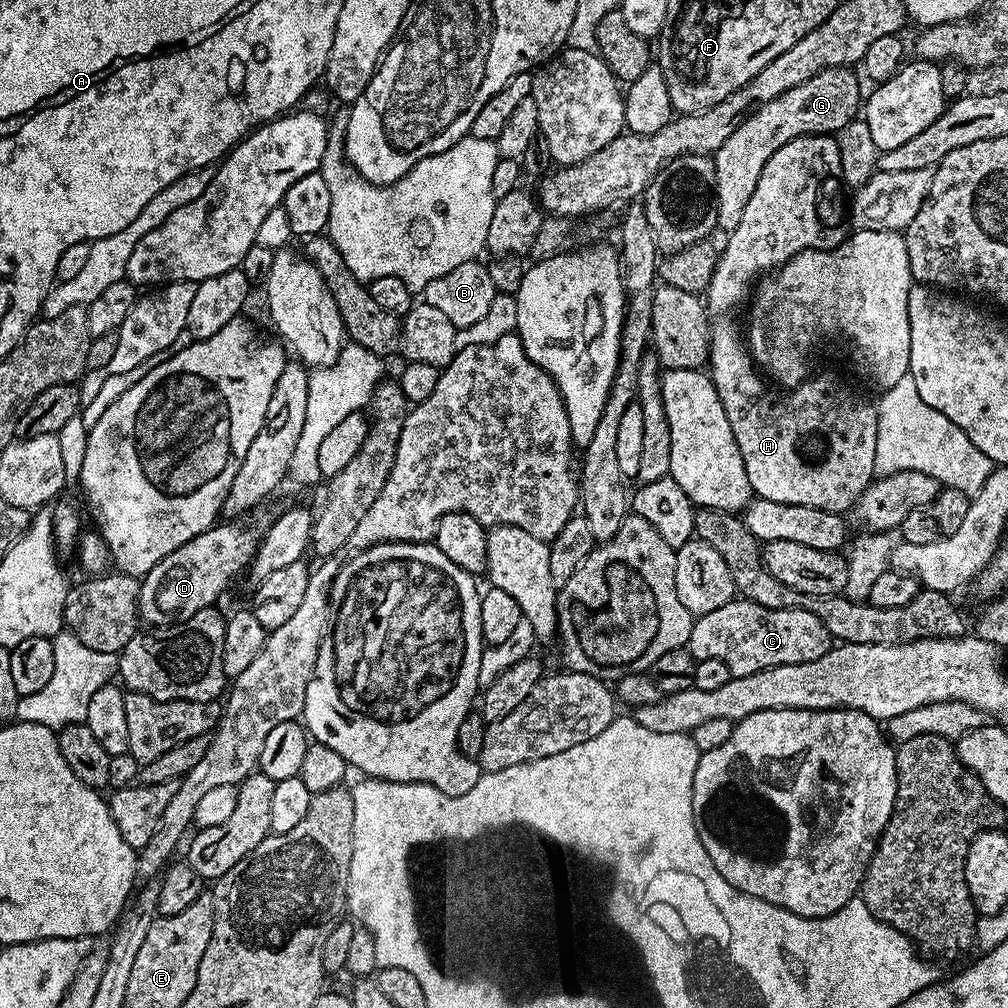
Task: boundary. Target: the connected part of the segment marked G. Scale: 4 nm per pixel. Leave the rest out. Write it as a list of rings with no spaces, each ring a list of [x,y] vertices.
[[[843,66],[827,68],[814,74],[800,86],[794,86],[794,90],[786,90],[784,94],[778,94],[778,98],[774,98],[774,102],[766,102],[766,106],[762,106],[754,114],[750,114],[750,118],[746,118],[746,122],[742,122],[742,126],[738,126],[738,130],[734,130],[734,134],[730,134],[730,138],[726,138],[726,142],[722,142],[722,146],[714,154],[716,161],[714,187],[716,209],[718,210],[717,222],[721,229],[724,228],[725,233],[732,232],[734,226],[738,226],[738,222],[742,222],[742,213],[746,211],[746,202],[750,202],[750,194],[754,194],[754,186],[758,186],[758,174],[762,174],[762,166],[766,166],[766,162],[770,158],[770,154],[774,154],[774,150],[782,150],[782,146],[786,146],[786,142],[799,136],[839,134],[851,120],[857,119],[858,109],[862,104],[861,77],[859,75],[856,77],[852,72],[855,71],[851,67]]]

